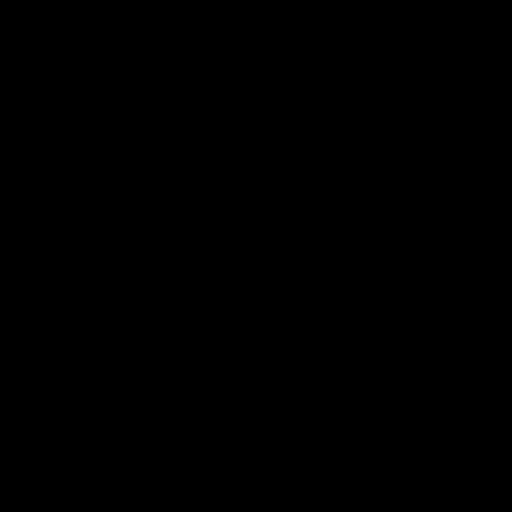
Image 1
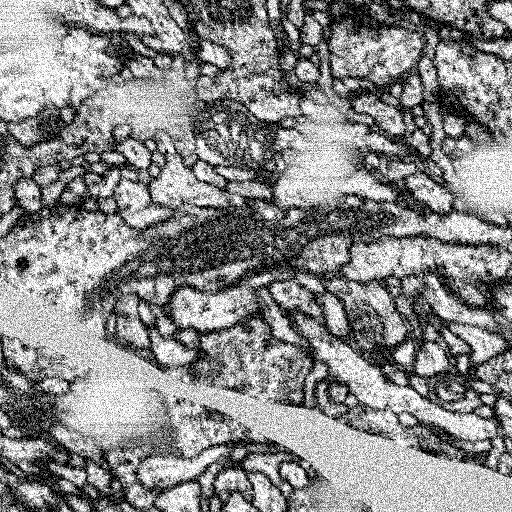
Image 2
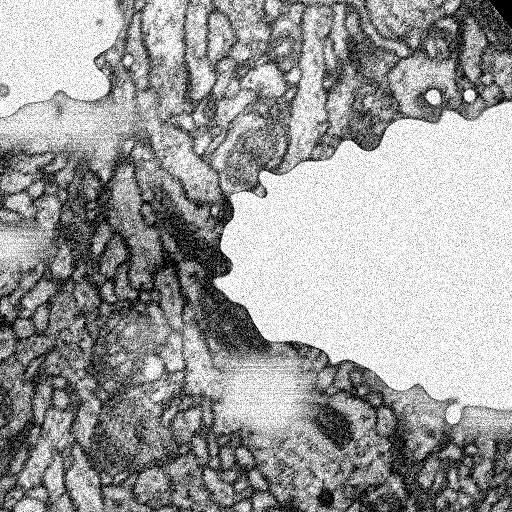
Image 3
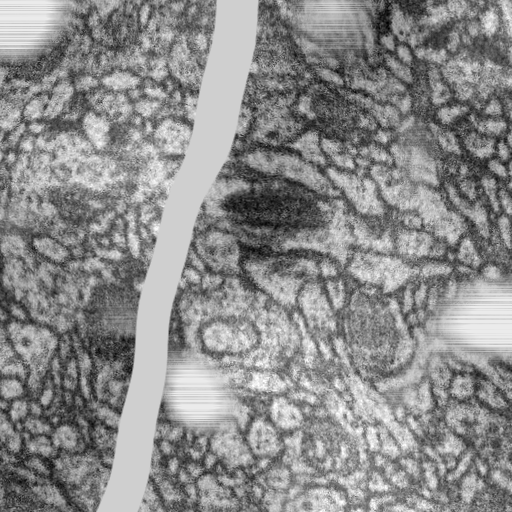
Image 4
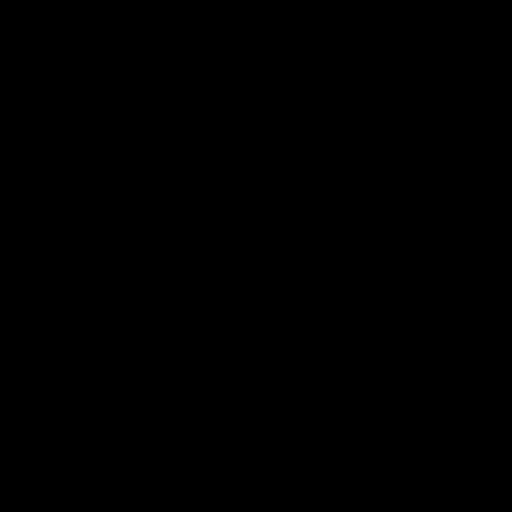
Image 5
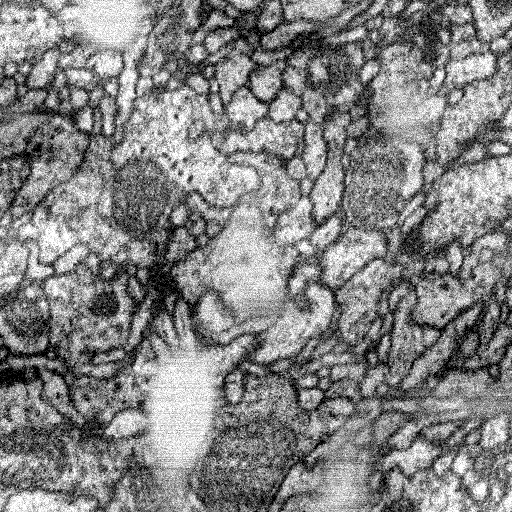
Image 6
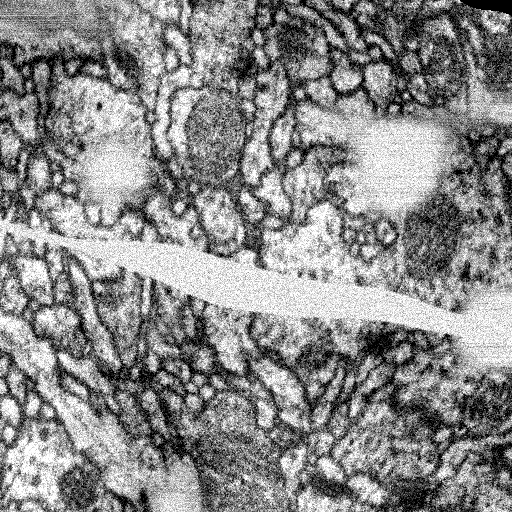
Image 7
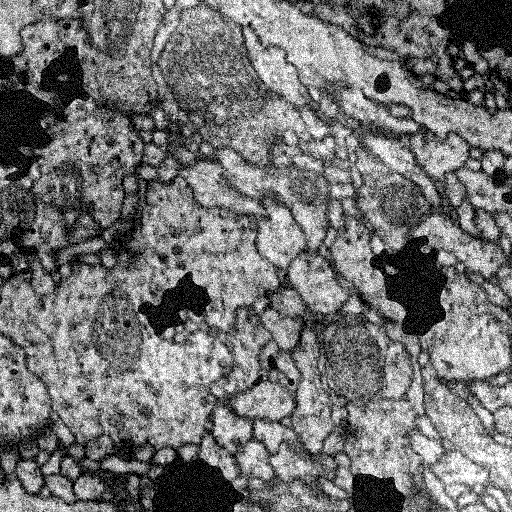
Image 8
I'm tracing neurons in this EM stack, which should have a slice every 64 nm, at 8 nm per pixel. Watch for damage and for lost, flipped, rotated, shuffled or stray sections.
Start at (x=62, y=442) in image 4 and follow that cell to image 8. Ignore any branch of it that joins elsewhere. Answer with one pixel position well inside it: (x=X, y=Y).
(x=88, y=486)

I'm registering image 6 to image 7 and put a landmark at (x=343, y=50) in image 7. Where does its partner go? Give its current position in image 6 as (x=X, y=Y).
(x=279, y=59)

